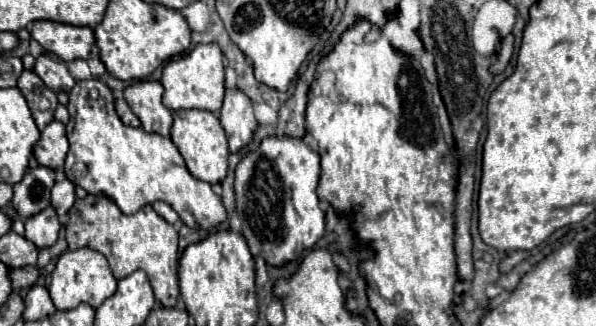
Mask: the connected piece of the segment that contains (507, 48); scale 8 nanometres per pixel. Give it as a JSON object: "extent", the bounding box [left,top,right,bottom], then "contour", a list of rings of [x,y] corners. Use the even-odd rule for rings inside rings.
{"extent":[491,34,515,72],"contour":[[[509,34],[509,36],[503,40],[501,50],[499,50],[499,60],[497,60],[497,64],[491,68],[491,72],[503,72],[503,70],[505,70],[509,58],[511,58],[511,54],[513,54],[513,40],[515,40],[513,34]]]}

